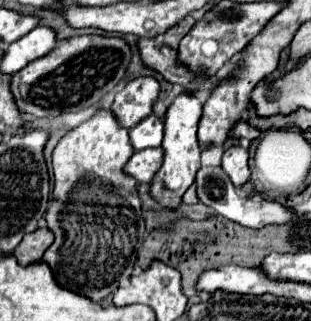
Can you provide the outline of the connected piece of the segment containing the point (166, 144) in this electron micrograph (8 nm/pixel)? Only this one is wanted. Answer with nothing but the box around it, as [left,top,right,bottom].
[150,93,202,209]

